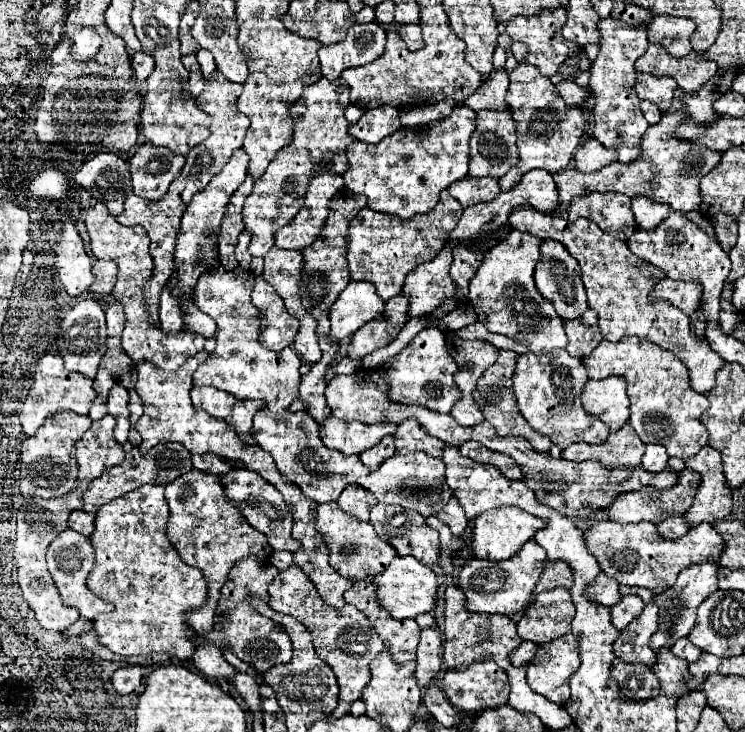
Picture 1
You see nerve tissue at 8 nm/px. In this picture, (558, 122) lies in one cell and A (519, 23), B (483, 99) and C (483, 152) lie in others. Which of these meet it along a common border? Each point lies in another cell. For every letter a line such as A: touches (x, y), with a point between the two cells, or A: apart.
A: touches (537, 69)
B: touches (506, 91)
C: touches (515, 144)

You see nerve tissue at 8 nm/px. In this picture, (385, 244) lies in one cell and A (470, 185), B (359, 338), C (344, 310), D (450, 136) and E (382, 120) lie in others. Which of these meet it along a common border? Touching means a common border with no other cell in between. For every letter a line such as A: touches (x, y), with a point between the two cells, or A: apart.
A: touches (455, 199)
B: touches (393, 296)
C: touches (374, 286)
D: touches (407, 218)
E: apart

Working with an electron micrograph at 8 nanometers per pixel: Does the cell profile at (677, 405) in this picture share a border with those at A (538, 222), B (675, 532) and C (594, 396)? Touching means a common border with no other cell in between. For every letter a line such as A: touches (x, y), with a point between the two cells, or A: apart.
A: touches (661, 349)
B: apart
C: touches (626, 390)

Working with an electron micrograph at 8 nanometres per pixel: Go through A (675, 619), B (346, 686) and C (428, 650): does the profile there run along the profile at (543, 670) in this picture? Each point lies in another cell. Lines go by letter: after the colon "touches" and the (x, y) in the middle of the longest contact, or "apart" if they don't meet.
A: apart
B: apart
C: apart

